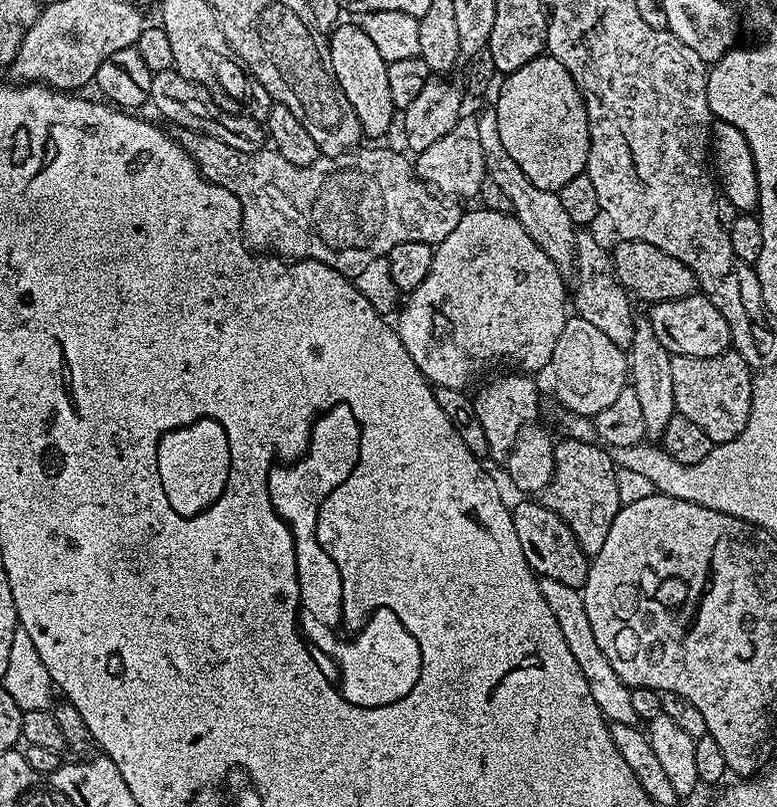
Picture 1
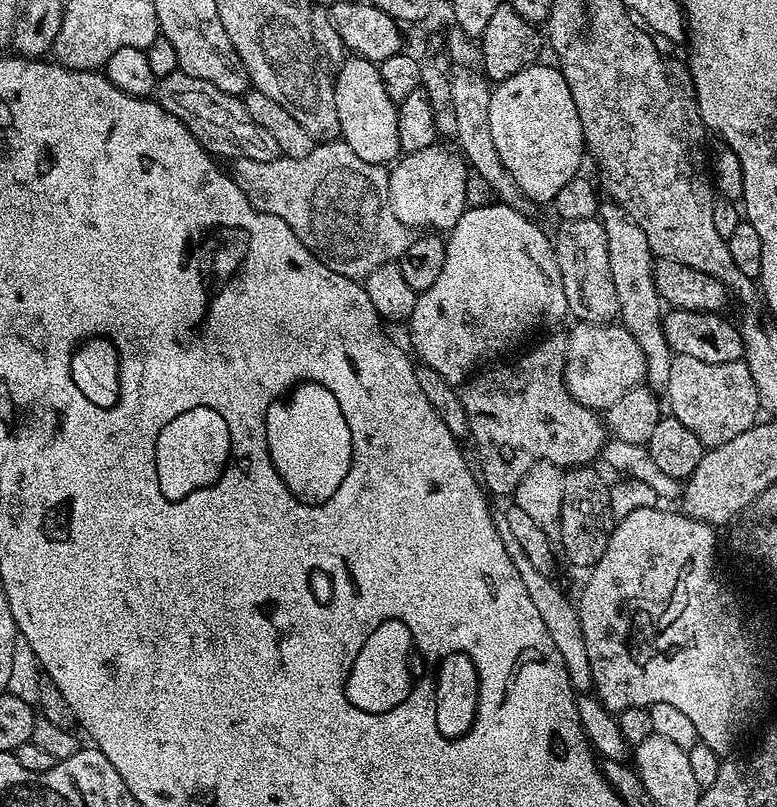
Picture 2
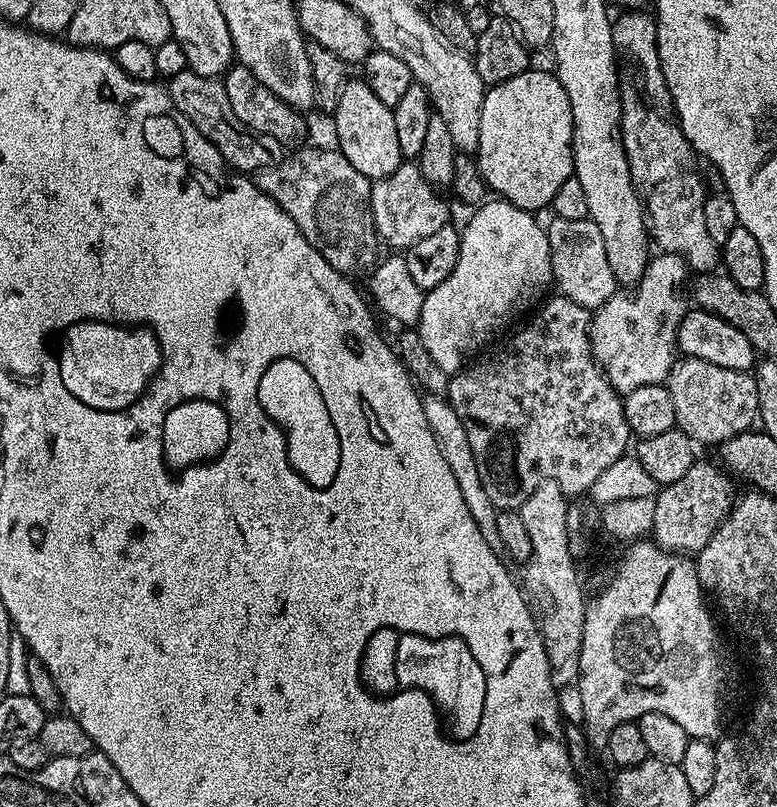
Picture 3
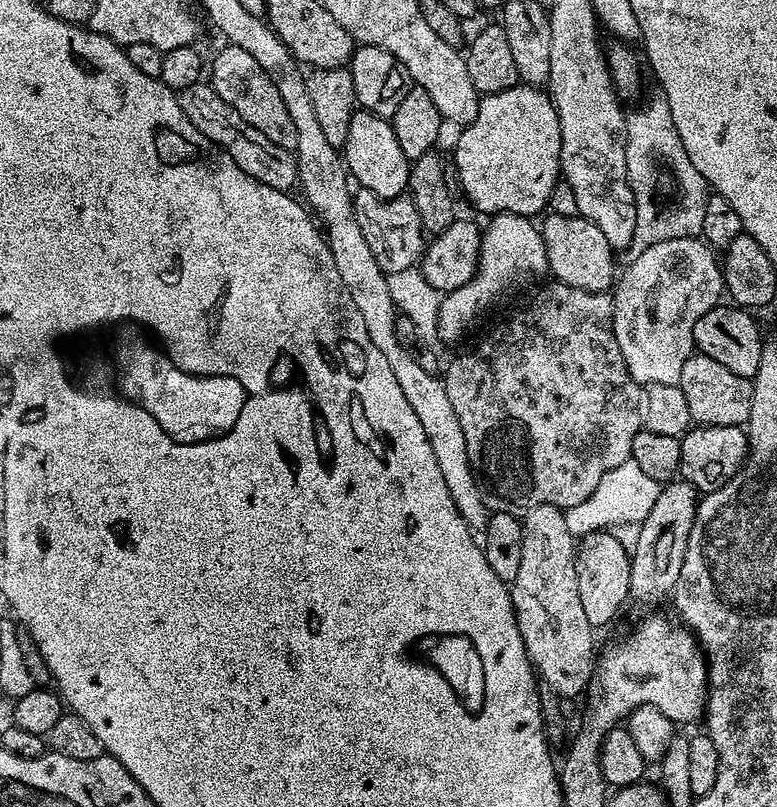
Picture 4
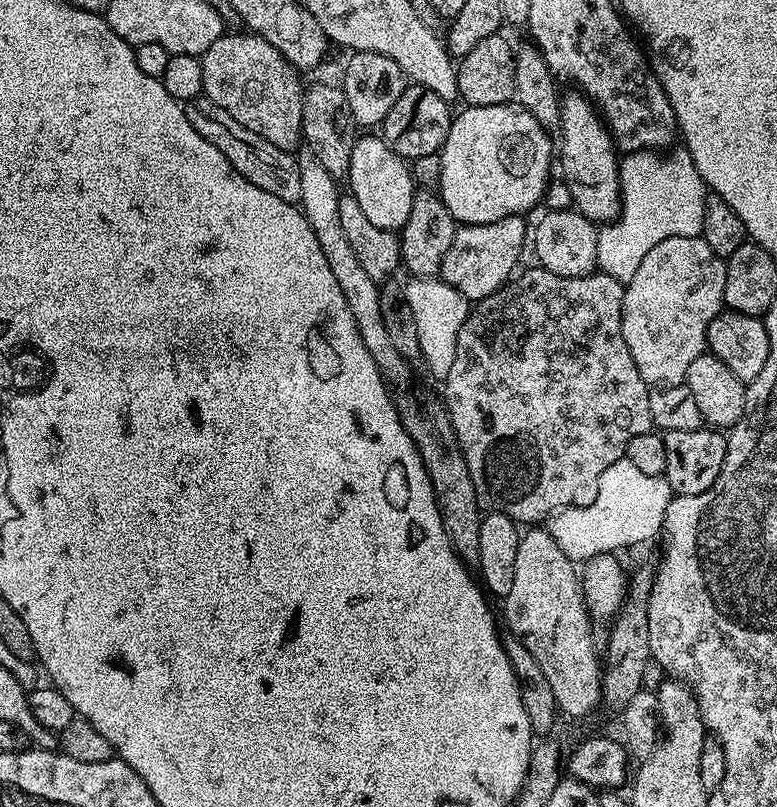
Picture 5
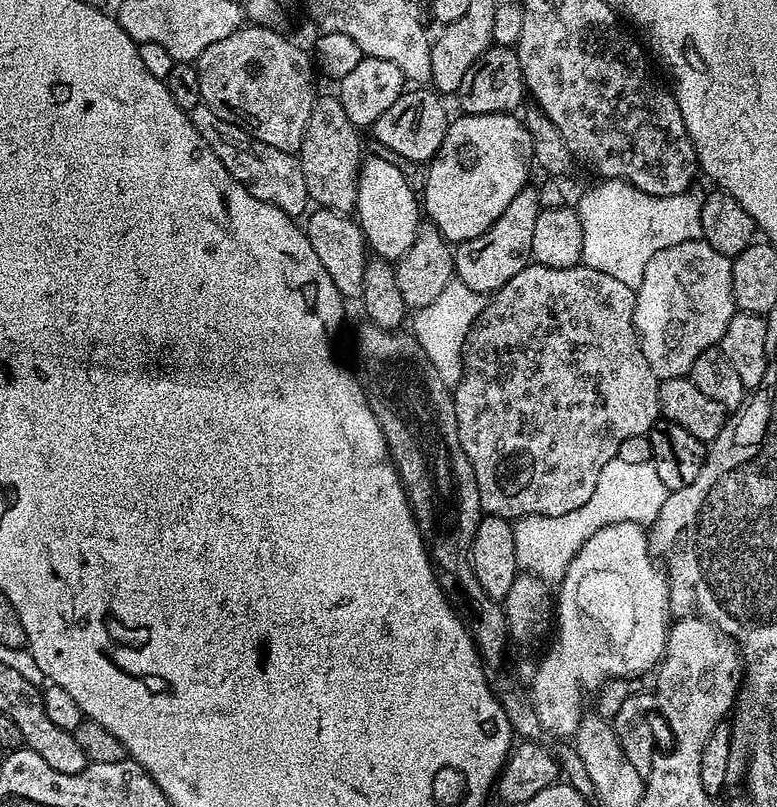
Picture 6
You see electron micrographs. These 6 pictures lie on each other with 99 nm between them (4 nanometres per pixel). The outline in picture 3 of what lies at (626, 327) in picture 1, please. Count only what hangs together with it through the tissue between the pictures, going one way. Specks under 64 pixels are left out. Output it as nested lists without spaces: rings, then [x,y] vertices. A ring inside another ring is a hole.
[[[552,218],[547,221],[546,231],[550,242],[550,262],[552,263],[552,278],[559,295],[570,298],[570,302],[578,302],[578,306],[595,310],[605,304],[618,290],[618,281],[614,278],[614,270],[610,270],[610,261],[606,259],[606,246],[602,243],[602,233],[592,220],[567,218]]]

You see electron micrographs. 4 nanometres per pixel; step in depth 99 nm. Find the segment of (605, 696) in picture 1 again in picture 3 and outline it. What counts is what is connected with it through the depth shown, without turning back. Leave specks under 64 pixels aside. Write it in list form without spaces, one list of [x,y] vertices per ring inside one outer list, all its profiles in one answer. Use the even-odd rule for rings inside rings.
[[[425,395],[423,401],[426,422],[430,422],[430,430],[438,442],[438,450],[442,450],[442,458],[446,458],[446,463],[458,482],[458,490],[462,492],[462,499],[466,502],[471,517],[474,522],[478,522],[478,530],[482,530],[482,538],[486,538],[486,546],[490,546],[490,550],[503,553],[502,534],[498,530],[496,517],[498,509],[494,502],[490,502],[490,497],[482,486],[482,478],[478,478],[478,466],[474,466],[474,453],[470,451],[470,442],[466,438],[466,430],[462,427],[462,418],[454,414],[454,406],[450,406],[445,397]]]

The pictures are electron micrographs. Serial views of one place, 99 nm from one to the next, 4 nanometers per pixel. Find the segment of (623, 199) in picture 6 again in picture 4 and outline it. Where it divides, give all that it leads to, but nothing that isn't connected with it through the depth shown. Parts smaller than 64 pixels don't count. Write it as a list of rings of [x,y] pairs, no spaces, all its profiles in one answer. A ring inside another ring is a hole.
[[[656,90],[641,108],[629,111],[626,116],[626,174],[632,187],[632,193],[636,199],[636,225],[634,226],[634,238],[626,252],[629,257],[642,254],[654,242],[666,242],[670,238],[686,238],[687,236],[699,237],[702,233],[702,217],[706,215],[706,202],[710,195],[710,189],[706,178],[698,174],[694,162],[686,155],[686,146],[682,146],[682,138],[678,138],[678,130],[674,126],[674,114],[670,114],[670,106],[666,102],[663,92]],[[656,164],[665,164],[672,171],[676,179],[676,188],[680,191],[680,197],[673,204],[659,204],[656,201]]]

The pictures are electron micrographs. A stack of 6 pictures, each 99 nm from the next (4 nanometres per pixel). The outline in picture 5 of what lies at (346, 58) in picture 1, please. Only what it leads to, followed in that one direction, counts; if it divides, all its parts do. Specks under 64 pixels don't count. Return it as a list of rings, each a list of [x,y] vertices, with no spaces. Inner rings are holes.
[[[364,134],[357,139],[350,154],[346,183],[352,187],[349,188],[350,194],[358,202],[362,214],[366,214],[366,218],[374,226],[387,232],[396,232],[404,227],[406,218],[410,218],[410,202],[414,195],[412,170],[409,161],[399,156],[384,141],[383,135]]]

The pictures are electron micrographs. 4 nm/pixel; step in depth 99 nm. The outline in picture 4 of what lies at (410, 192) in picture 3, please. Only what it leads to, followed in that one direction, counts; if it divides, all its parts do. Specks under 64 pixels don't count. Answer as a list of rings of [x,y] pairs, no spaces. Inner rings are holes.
[[[360,188],[354,196],[354,207],[356,221],[370,246],[370,254],[374,254],[385,274],[419,265],[426,247],[426,233],[411,198],[403,195],[394,200],[381,200],[370,190]]]

